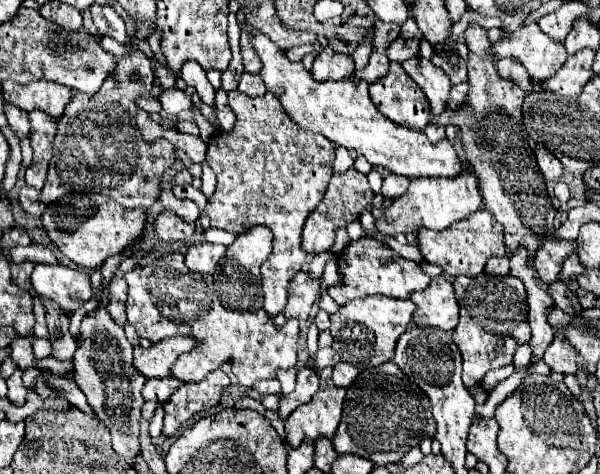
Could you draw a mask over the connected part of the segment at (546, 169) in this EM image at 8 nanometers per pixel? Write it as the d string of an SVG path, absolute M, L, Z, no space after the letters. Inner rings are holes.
M538 145L534 153L536 153L536 161L542 175L550 181L558 181L562 175L562 163L556 161L556 157L552 157L552 153L548 153L548 149L544 149L542 145Z

